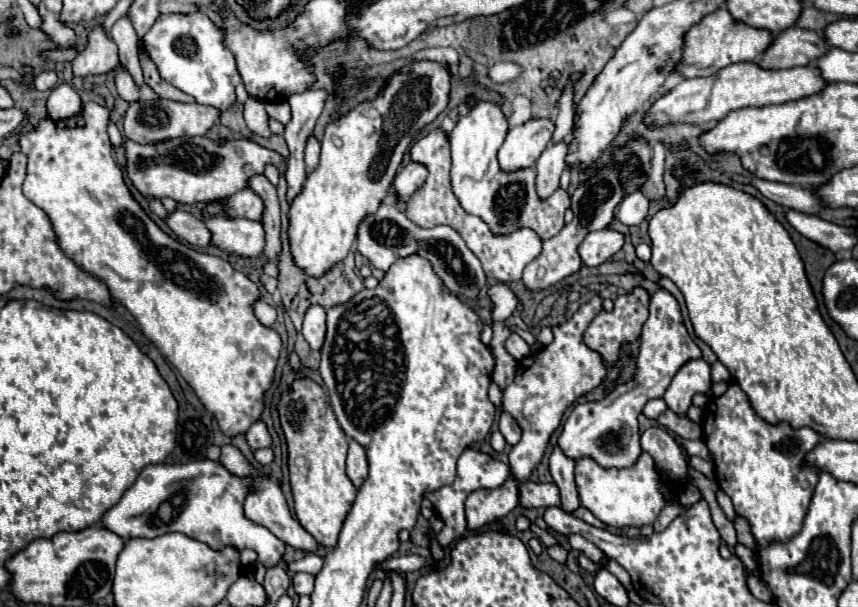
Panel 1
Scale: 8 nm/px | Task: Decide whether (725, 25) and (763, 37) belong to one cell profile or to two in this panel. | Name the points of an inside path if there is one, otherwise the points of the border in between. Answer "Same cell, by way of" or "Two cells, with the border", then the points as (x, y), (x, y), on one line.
Same cell, by way of (744, 33)

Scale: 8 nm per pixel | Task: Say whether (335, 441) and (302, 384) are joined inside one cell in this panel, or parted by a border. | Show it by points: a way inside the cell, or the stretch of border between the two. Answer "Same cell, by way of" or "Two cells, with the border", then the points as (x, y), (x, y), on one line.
Same cell, by way of (313, 417)

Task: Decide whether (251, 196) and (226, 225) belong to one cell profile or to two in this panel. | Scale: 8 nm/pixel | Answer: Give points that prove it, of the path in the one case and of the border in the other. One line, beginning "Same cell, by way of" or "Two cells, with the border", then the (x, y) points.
Two cells, with the border (223, 201), (225, 209), (229, 212), (229, 215), (250, 219), (254, 222), (262, 222)

